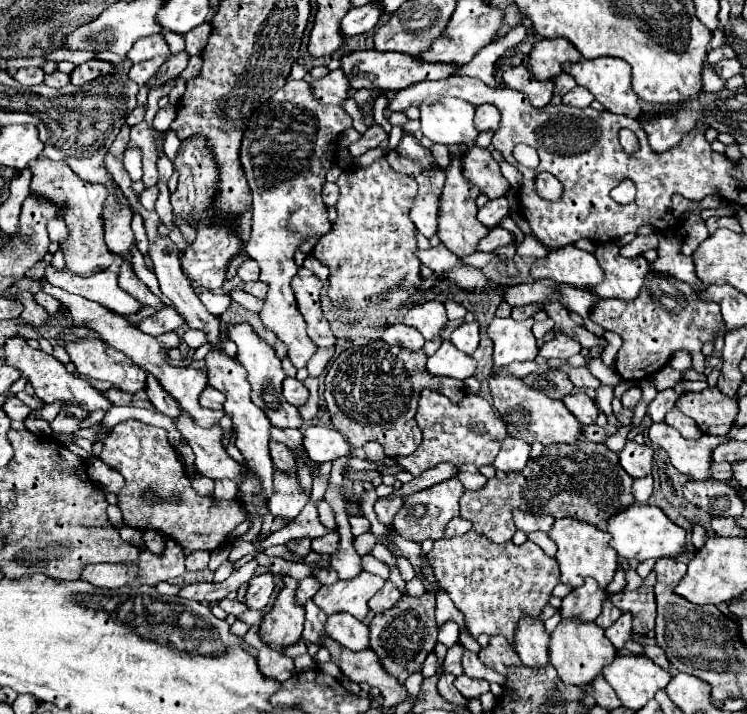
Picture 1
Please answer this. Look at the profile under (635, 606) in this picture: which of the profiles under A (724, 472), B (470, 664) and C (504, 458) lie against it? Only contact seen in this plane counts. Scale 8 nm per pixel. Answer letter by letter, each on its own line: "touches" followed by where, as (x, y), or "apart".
A: apart
B: apart
C: apart

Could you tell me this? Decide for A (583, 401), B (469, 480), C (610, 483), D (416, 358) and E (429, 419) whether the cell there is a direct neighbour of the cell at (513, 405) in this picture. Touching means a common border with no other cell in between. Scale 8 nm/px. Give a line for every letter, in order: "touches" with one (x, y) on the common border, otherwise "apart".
A: touches (571, 412)
B: apart
C: touches (564, 442)
D: apart
E: touches (500, 418)

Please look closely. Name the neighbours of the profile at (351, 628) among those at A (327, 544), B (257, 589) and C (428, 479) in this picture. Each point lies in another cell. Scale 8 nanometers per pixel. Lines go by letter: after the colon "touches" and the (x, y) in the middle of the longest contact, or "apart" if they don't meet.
A: apart
B: apart
C: apart

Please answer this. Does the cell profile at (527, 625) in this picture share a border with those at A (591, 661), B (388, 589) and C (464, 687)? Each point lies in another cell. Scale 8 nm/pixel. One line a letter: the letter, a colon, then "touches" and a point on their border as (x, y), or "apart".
A: touches (548, 649)
B: apart
C: apart

